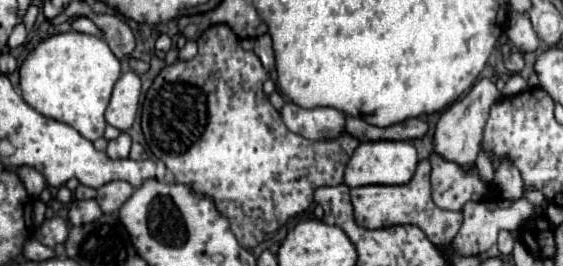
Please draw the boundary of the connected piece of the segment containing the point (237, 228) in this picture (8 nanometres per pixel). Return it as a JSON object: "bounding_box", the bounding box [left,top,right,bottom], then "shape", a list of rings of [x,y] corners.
{"bounding_box":[141,24,359,248],"shape":[[[217,24],[207,28],[197,44],[197,58],[185,62],[177,60],[175,64],[165,66],[153,80],[153,88],[147,90],[141,114],[143,136],[155,158],[173,172],[175,182],[191,186],[199,196],[213,198],[217,210],[229,218],[233,226],[231,232],[239,244],[243,248],[253,248],[265,234],[279,230],[289,218],[305,212],[313,202],[315,188],[339,186],[343,182],[343,170],[359,142],[353,136],[343,134],[321,142],[321,148],[317,148],[317,142],[289,132],[263,92],[267,72],[261,66],[259,56],[243,50],[229,26]]]}

